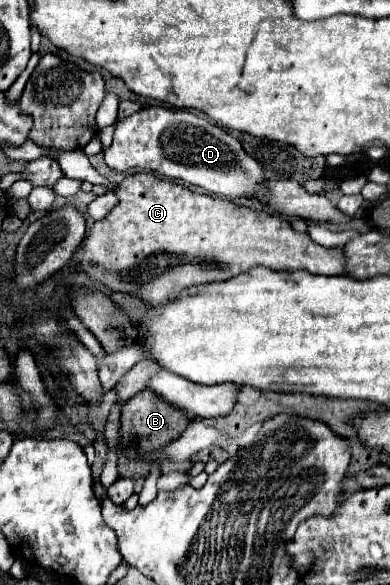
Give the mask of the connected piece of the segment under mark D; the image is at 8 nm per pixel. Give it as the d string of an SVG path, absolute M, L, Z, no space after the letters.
M145 107L131 117L119 119L117 129L115 123L103 129L99 139L105 149L105 163L113 171L129 171L135 167L151 169L169 179L181 181L185 185L197 185L209 193L225 195L229 199L253 197L253 187L265 179L259 163L243 151L235 137L231 137L219 125L213 125L209 119L187 111Z

